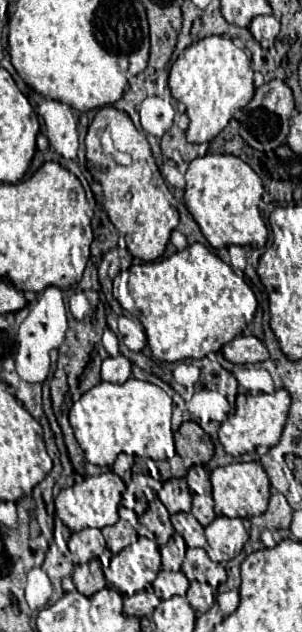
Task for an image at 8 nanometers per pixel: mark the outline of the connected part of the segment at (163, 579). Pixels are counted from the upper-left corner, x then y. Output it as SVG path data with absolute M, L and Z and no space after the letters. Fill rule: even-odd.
M159 571L157 579L153 583L153 589L155 589L155 595L159 595L159 599L171 599L173 595L185 597L185 593L189 589L189 581L181 571L177 571L177 573Z

